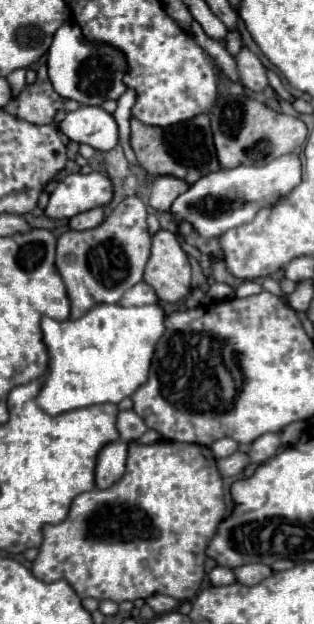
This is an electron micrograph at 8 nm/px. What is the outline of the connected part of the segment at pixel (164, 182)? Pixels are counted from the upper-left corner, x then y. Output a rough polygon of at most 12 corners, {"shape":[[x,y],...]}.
{"shape":[[158,176],[150,206],[168,212],[174,198],[188,190],[176,176]]}

